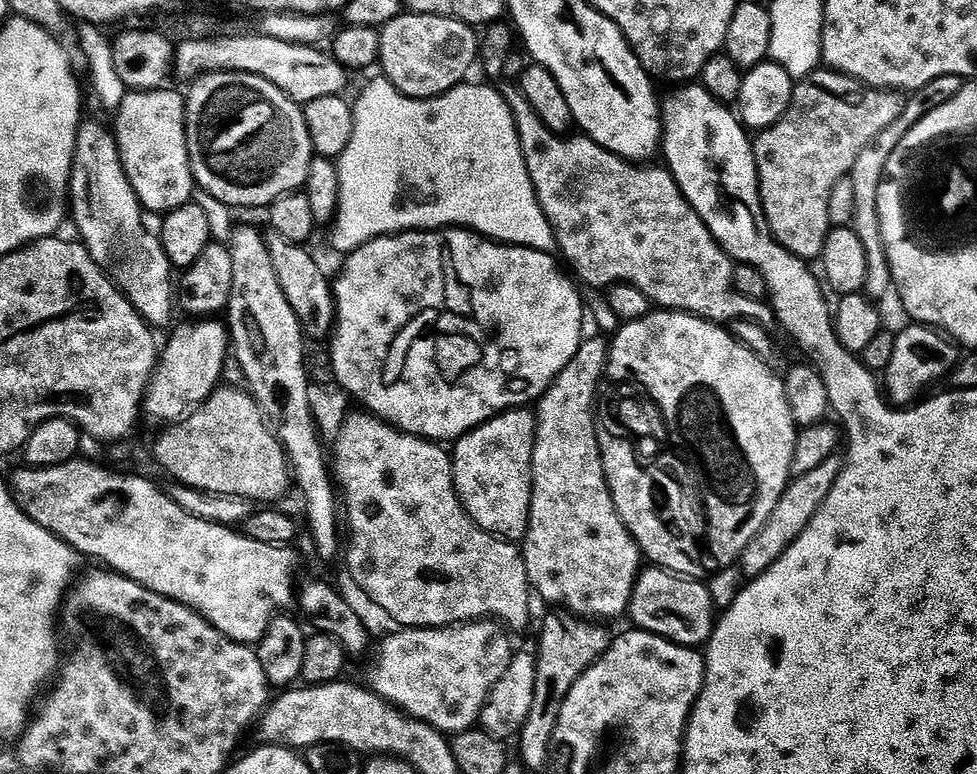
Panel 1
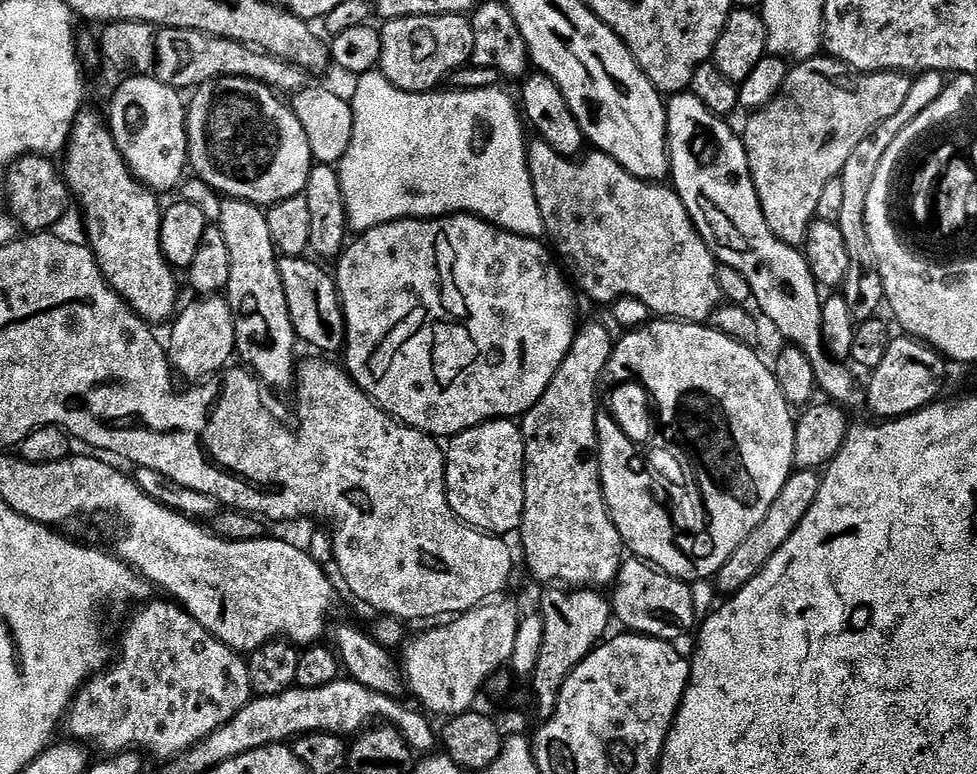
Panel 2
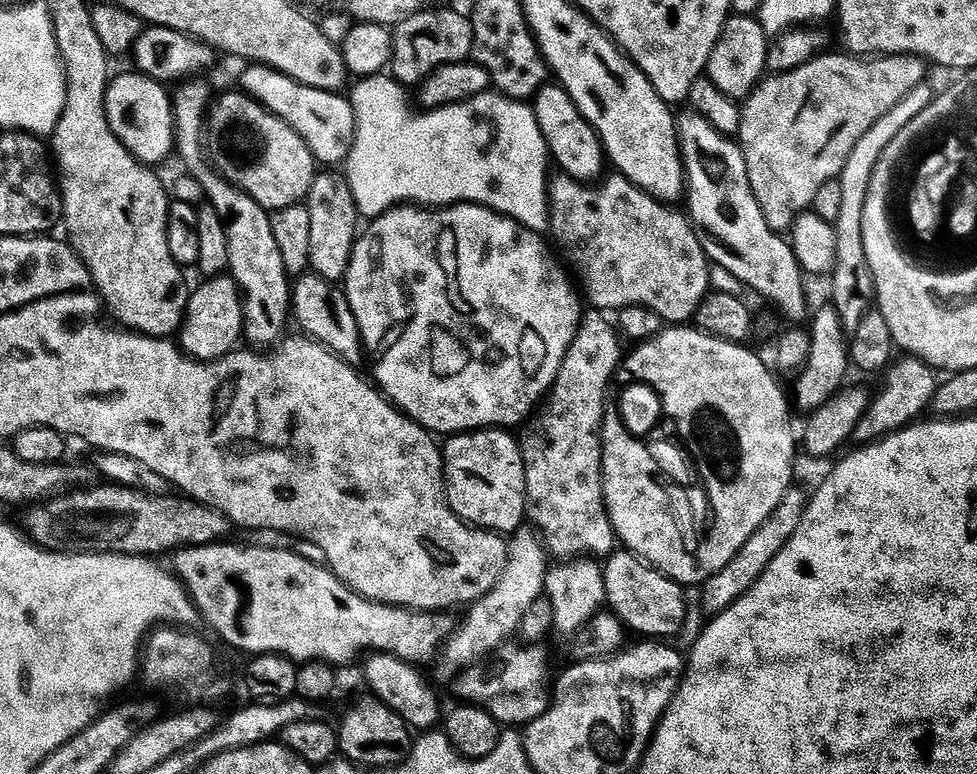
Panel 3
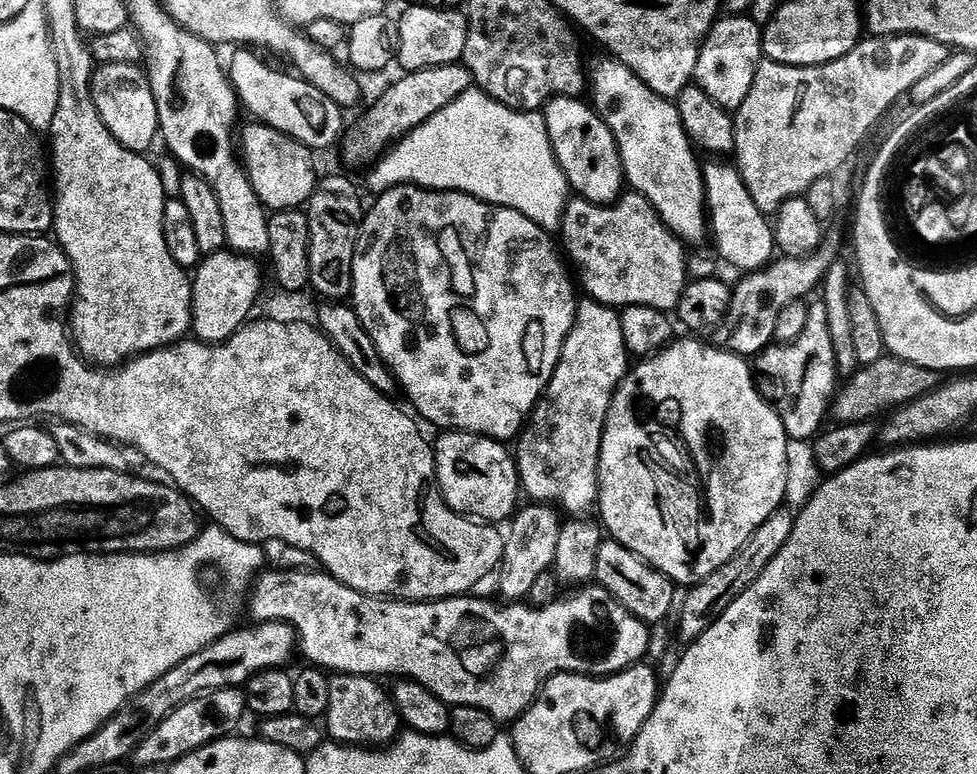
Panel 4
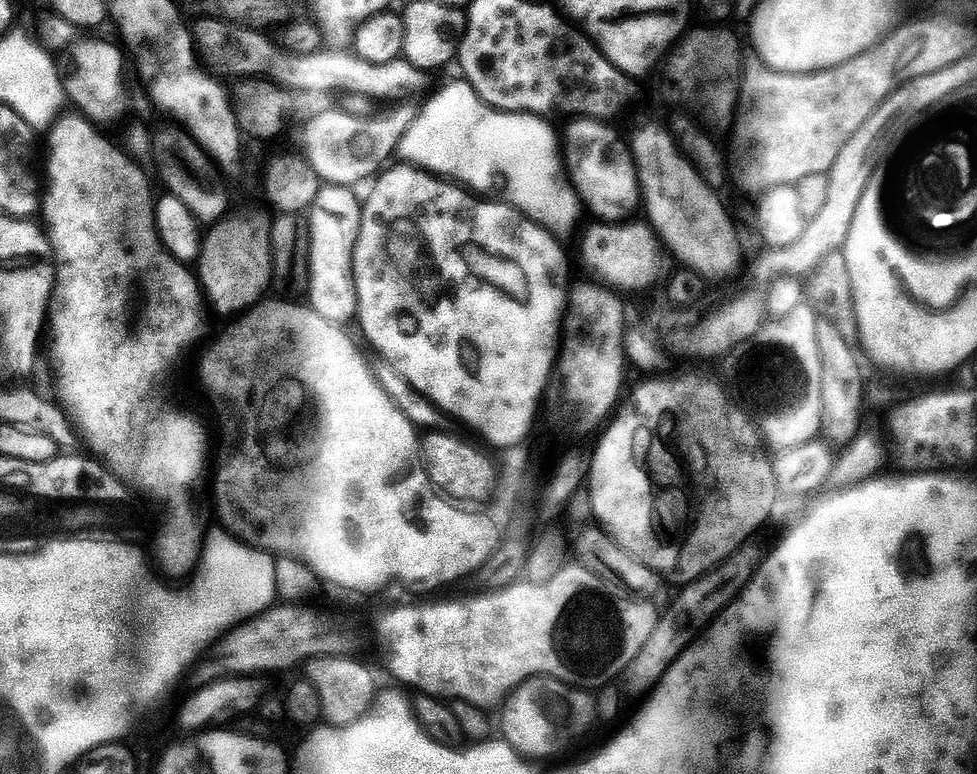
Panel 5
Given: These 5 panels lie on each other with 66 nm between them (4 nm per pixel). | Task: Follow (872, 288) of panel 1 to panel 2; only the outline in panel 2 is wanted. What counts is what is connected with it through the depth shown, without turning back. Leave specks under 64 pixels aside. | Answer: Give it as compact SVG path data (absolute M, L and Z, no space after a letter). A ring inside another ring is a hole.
M922 72L913 79L910 86L910 94L906 102L886 122L882 122L869 136L862 138L862 143L850 153L850 159L840 171L839 179L842 182L842 211L838 214L835 224L842 230L842 236L846 238L846 248L850 254L850 266L842 285L842 295L846 298L846 306L850 306L850 314L858 322L861 320L877 319L879 308L885 307L884 287L882 286L882 274L878 272L878 262L874 258L874 246L870 246L870 233L866 230L866 198L870 194L870 182L874 182L874 174L878 171L878 165L882 163L887 148L894 143L894 138L931 106L938 102L946 83L945 73Z

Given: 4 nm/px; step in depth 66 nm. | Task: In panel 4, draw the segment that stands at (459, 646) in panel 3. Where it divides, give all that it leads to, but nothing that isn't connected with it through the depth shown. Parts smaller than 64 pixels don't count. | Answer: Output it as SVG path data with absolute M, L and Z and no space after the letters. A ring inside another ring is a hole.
M535 502L521 507L510 521L512 529L506 532L504 541L504 558L498 569L500 576L500 592L505 601L523 601L533 589L534 582L542 574L546 574L555 562L555 550L562 527L561 513L555 507Z

